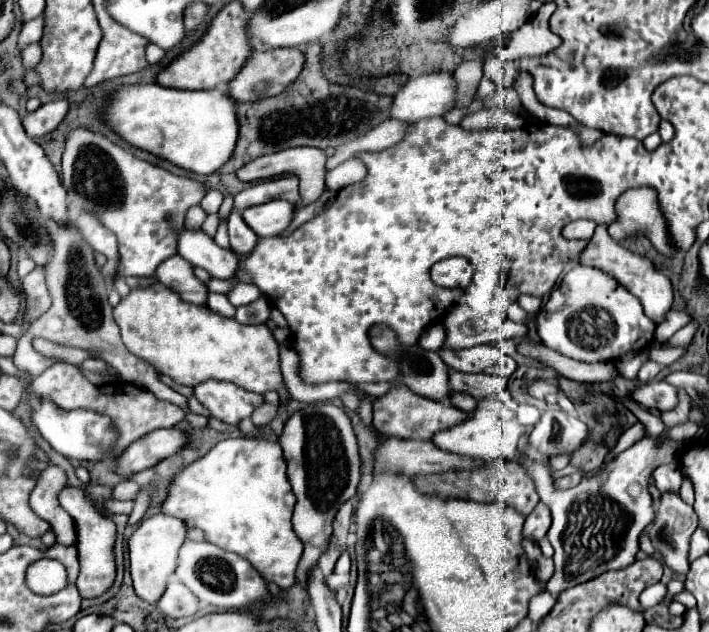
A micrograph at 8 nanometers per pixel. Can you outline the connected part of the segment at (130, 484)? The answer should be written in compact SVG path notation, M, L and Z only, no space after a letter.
M125 480L125 482L119 482L113 490L113 498L117 500L135 500L135 494L141 490L141 486L133 480Z

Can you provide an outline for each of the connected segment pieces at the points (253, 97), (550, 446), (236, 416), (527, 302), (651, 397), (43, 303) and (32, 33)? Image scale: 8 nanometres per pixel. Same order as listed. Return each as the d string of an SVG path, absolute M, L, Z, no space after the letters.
M277 48L265 52L255 50L239 70L237 78L233 78L227 84L227 96L235 102L257 102L261 98L277 96L299 76L301 68L303 68L303 52L299 48Z
M549 408L541 414L535 424L529 442L535 450L545 454L547 458L553 454L573 452L581 446L587 436L587 426L573 416L567 416L563 410Z
M205 380L193 388L195 398L211 412L213 418L227 424L239 424L245 418L251 418L253 412L265 402L263 396L243 390L229 382Z
M521 296L521 298L519 298L519 306L521 306L523 310L527 310L527 312L533 316L533 314L537 314L537 312L539 312L541 300L531 298L531 296Z
M651 380L649 384L643 384L641 388L631 392L631 398L635 398L645 408L657 408L657 410L673 410L677 406L677 388L669 386L667 382Z
M35 268L27 278L25 278L25 310L23 310L23 320L33 322L39 316L43 316L51 306L51 296L47 292L45 284L45 274L41 268Z
M43 16L27 22L23 28L21 28L21 34L19 34L19 50L25 50L29 44L37 42L41 38L41 28L43 28Z

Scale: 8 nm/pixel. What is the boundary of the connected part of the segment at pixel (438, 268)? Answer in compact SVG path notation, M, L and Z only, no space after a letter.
M445 258L431 268L431 280L443 288L467 288L471 278L473 268L467 258Z

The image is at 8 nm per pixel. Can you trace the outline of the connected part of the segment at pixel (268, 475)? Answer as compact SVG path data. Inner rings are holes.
M227 438L217 442L203 458L175 476L163 502L163 512L179 520L193 520L205 532L207 542L225 552L247 558L267 580L287 590L295 584L295 568L303 542L291 526L295 494L287 480L283 450L263 438Z

